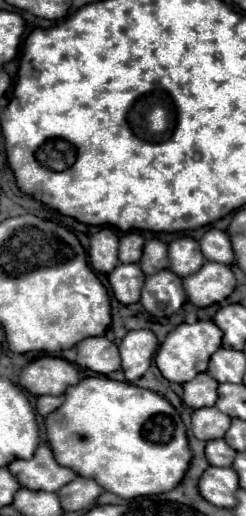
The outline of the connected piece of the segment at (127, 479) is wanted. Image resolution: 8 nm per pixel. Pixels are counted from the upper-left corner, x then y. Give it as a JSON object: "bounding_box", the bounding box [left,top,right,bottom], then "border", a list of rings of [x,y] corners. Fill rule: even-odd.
{"bounding_box":[46,376,190,498],"border":[[[88,376],[68,388],[68,392],[64,392],[64,404],[46,416],[46,436],[58,464],[96,480],[106,492],[120,498],[168,492],[182,480],[190,464],[186,428],[176,408],[152,390],[138,388],[130,382],[116,382],[106,376]]]}

